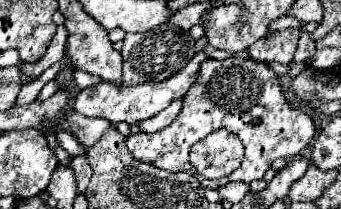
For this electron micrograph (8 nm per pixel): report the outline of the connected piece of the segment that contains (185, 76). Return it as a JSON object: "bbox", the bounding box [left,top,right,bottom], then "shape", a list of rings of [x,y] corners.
{"bbox":[81,51,209,125],"shape":[[[199,51],[181,71],[177,71],[173,77],[165,79],[165,81],[147,81],[135,87],[117,87],[109,81],[101,81],[97,83],[97,99],[89,99],[87,105],[81,105],[81,115],[85,117],[101,117],[113,125],[125,121],[129,125],[137,125],[143,119],[149,119],[153,115],[157,115],[159,111],[163,111],[171,101],[183,97],[189,87],[195,83],[195,77],[201,69],[201,61],[207,61],[209,55],[205,51]]]}

